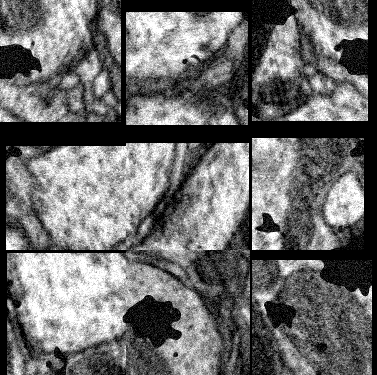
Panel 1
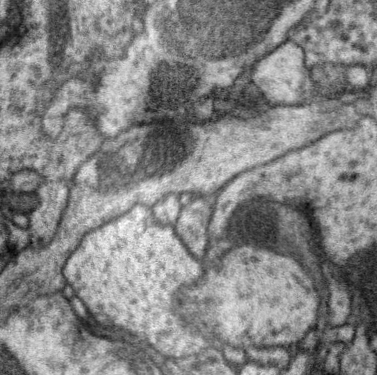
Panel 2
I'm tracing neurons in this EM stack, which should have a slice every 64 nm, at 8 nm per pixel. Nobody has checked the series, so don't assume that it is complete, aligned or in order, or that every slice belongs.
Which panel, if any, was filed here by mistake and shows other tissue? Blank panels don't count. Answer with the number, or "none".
none

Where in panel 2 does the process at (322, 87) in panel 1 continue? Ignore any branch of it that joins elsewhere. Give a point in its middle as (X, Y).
(167, 209)

